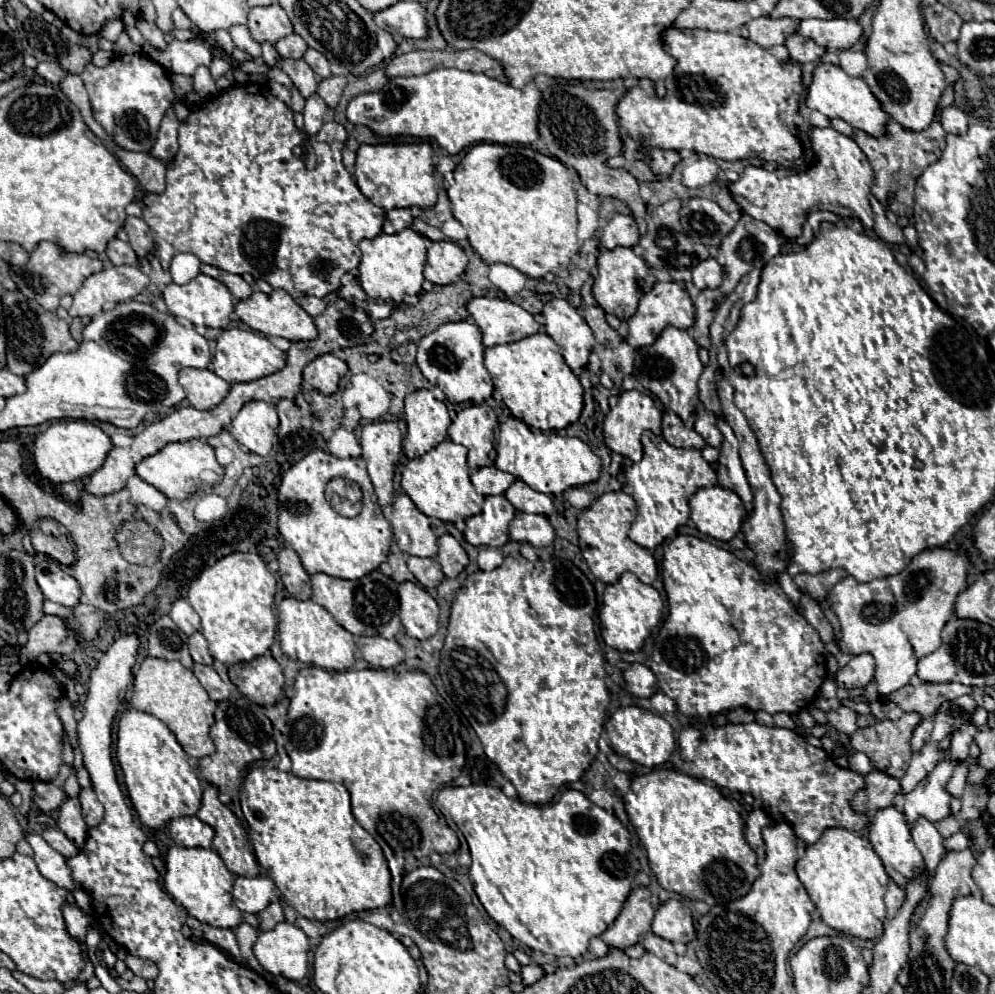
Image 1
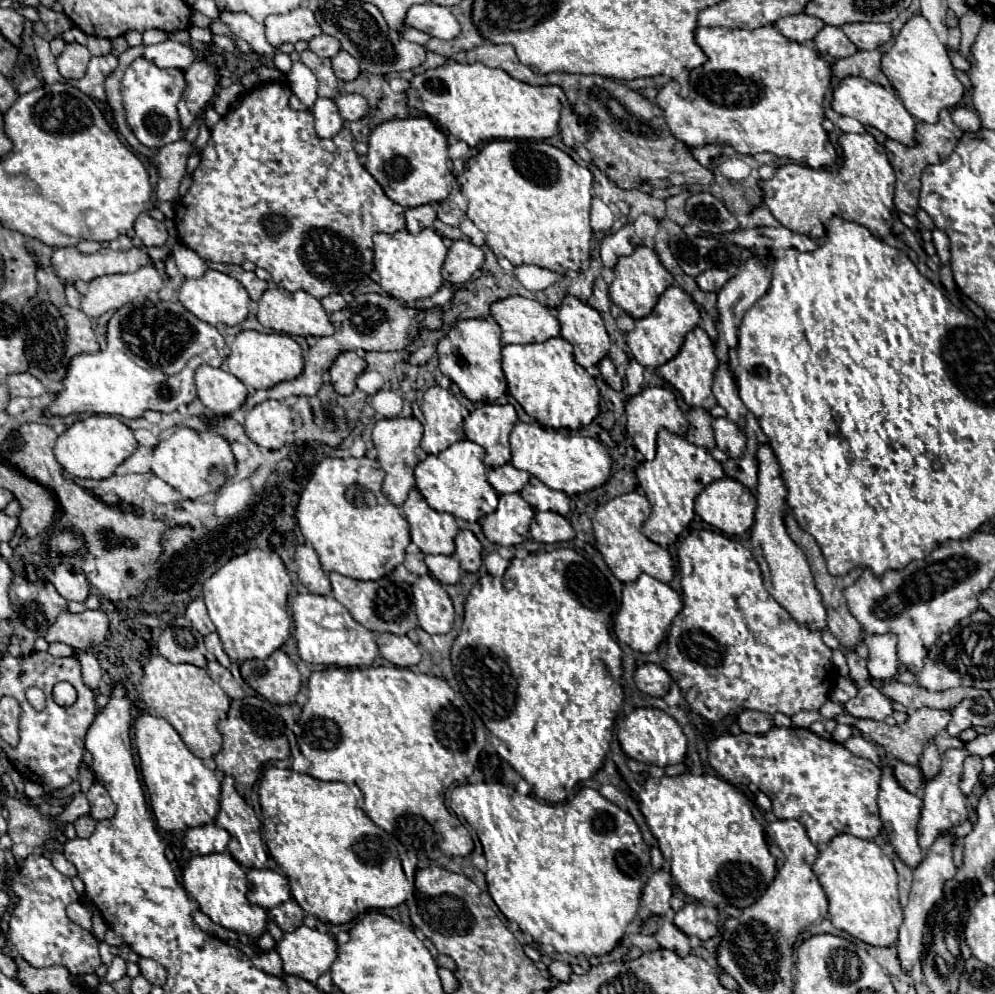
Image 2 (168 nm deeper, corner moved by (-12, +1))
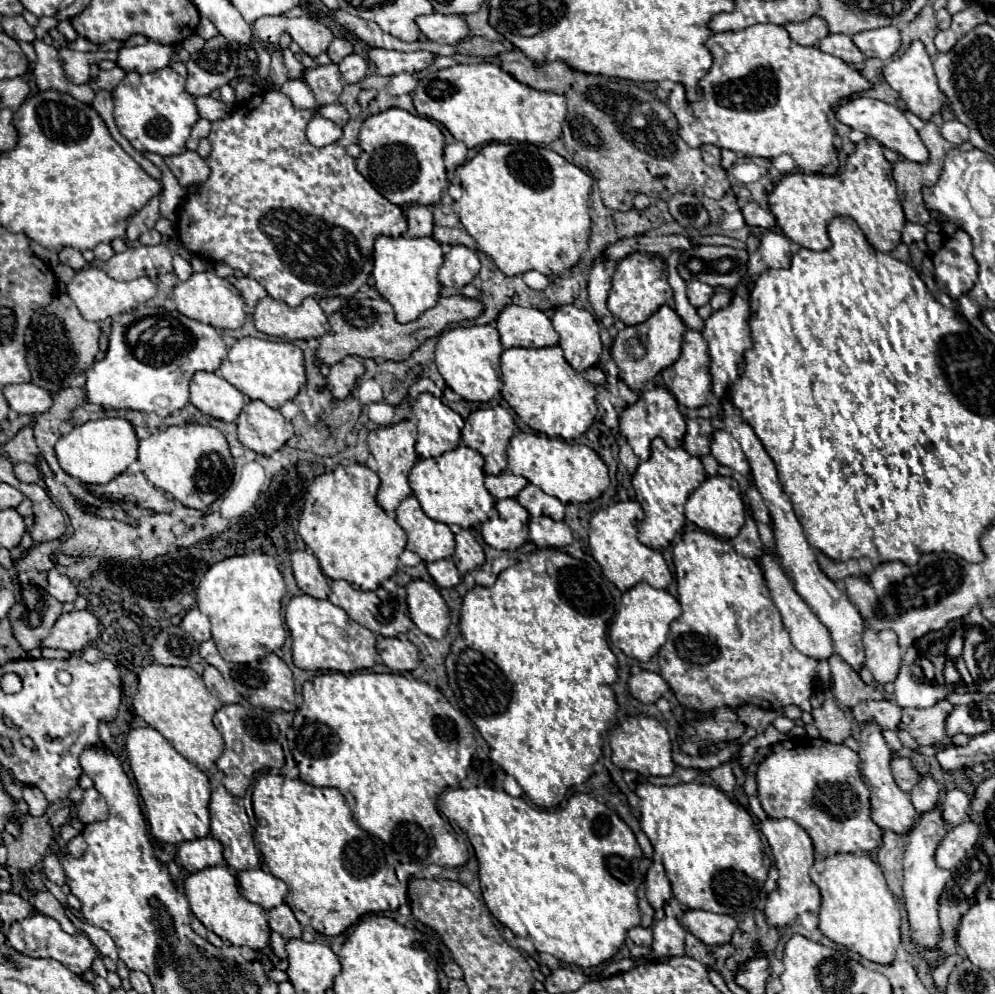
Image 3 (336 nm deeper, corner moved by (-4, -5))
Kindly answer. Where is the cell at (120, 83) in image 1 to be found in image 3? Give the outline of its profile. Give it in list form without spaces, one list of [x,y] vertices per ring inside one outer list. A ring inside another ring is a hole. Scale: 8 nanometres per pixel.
[[[164,67],[156,73],[140,75],[128,71],[126,77],[112,91],[114,119],[120,133],[130,141],[130,145],[144,153],[158,153],[162,157],[178,155],[184,151],[184,143],[190,137],[192,125],[200,119],[194,97],[188,97],[184,89],[184,77],[180,77],[172,67]]]

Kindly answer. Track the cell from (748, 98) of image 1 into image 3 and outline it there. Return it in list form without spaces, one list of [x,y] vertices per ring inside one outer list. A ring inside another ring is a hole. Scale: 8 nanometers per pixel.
[[[752,25],[742,31],[712,33],[706,41],[714,63],[706,77],[700,79],[698,89],[704,93],[702,101],[688,103],[684,99],[684,87],[680,83],[668,95],[668,107],[678,119],[678,133],[690,147],[716,145],[720,149],[730,149],[744,157],[778,157],[782,153],[790,155],[802,171],[834,175],[838,171],[838,157],[832,145],[834,131],[828,123],[828,113],[832,105],[852,93],[864,91],[870,83],[860,75],[860,71],[846,65],[842,59],[822,53],[818,47],[802,47],[790,41],[788,33],[780,25]]]

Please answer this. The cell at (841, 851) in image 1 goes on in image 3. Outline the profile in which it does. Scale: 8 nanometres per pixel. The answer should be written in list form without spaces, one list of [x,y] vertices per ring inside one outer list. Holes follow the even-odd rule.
[[[836,853],[816,861],[810,869],[810,879],[818,885],[822,895],[820,931],[828,939],[874,963],[886,965],[894,959],[894,951],[900,943],[900,907],[876,861],[868,855]]]

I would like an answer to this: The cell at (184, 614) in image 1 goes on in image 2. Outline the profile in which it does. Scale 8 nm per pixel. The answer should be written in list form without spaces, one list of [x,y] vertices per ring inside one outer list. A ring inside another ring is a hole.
[[[194,599],[194,601],[188,605],[188,609],[186,609],[186,619],[188,619],[202,635],[208,635],[208,633],[212,633],[212,631],[216,629],[214,623],[210,621],[210,617],[208,617],[208,611],[206,611],[206,605],[204,605],[202,599]]]

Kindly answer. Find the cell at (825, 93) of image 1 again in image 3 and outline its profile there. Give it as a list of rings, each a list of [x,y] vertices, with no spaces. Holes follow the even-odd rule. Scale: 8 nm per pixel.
[[[854,97],[854,99],[846,99],[840,103],[840,107],[836,109],[836,119],[840,123],[844,123],[852,129],[858,129],[864,135],[876,139],[884,147],[894,149],[898,155],[902,155],[908,161],[924,163],[928,159],[928,151],[926,151],[924,143],[920,141],[918,131],[908,123],[904,113],[896,105],[890,105],[890,103],[884,103],[878,99],[870,99],[870,97]]]

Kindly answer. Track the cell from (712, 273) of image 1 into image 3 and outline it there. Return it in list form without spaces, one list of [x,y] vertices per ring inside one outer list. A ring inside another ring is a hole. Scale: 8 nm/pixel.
[[[688,281],[688,299],[694,307],[706,305],[710,301],[712,293],[714,293],[714,287],[700,283],[700,281]]]

